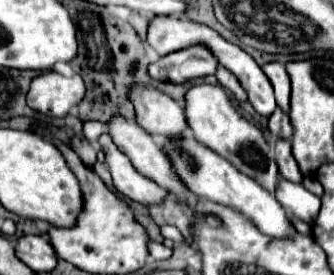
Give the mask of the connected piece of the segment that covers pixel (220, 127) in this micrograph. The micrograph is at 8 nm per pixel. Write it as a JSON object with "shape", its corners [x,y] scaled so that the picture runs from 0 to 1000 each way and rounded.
{"shape":[[[578,309],[554,338],[554,425],[560,455],[578,476],[578,498],[602,520],[656,556],[662,571],[680,571],[722,629],[740,629],[763,658],[775,658],[793,687],[817,695],[835,622],[823,600],[823,556],[817,535],[793,513],[775,462],[751,455],[716,404],[716,389],[698,375],[686,338],[662,309]]]}

